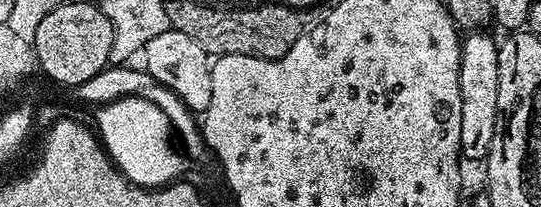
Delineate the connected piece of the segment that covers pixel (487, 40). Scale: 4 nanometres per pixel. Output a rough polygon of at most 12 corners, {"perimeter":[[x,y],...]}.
{"perimeter":[[496,38],[459,46],[462,160],[486,162],[497,127]]}

